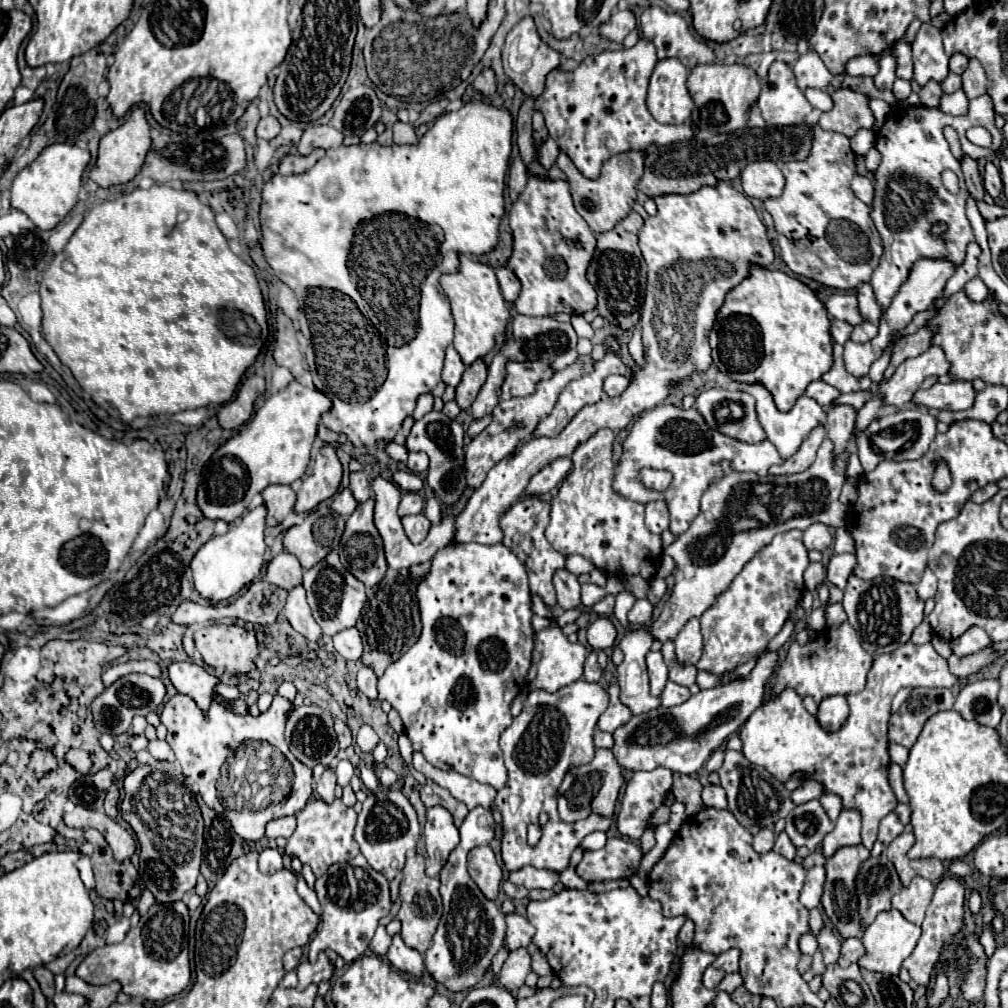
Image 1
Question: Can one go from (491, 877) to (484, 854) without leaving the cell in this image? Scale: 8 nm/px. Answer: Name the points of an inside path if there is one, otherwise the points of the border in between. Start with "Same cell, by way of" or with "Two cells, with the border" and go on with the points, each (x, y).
Same cell, by way of (493, 871)

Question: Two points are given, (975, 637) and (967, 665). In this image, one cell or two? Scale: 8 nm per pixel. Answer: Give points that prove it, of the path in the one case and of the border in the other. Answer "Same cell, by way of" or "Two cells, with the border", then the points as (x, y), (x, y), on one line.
Two cells, with the border (954, 654), (958, 656), (974, 655), (975, 653), (978, 653), (979, 651), (983, 651), (983, 649), (990, 647)

